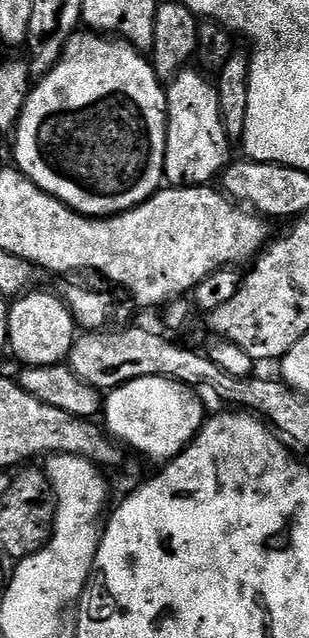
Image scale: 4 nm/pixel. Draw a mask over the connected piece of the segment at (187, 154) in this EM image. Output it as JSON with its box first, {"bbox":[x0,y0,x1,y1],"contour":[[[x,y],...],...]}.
{"bbox":[164,69,231,187],"contour":[[[197,69],[180,71],[168,84],[165,100],[169,106],[169,124],[165,142],[164,182],[170,187],[203,187],[212,184],[214,182],[212,179],[216,175],[218,178],[231,163],[231,158],[229,159],[231,140],[227,137],[227,129],[223,127],[216,82],[208,74]]]}

